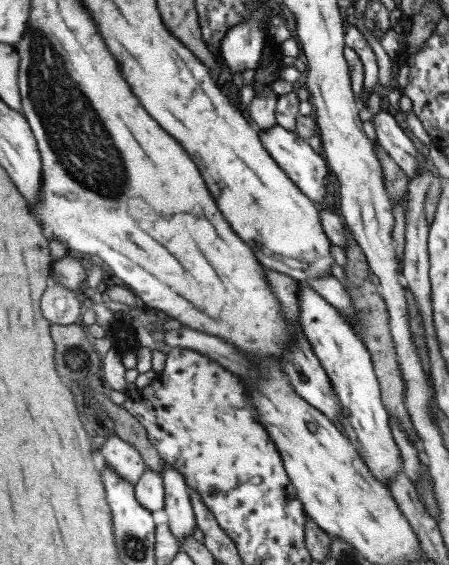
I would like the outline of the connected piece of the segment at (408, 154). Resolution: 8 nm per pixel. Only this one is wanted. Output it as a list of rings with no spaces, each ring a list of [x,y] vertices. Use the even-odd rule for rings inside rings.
[[[380,111],[372,118],[376,127],[376,137],[383,150],[399,164],[410,178],[418,176],[418,152],[416,146],[403,128],[396,122],[396,116],[387,111]]]

